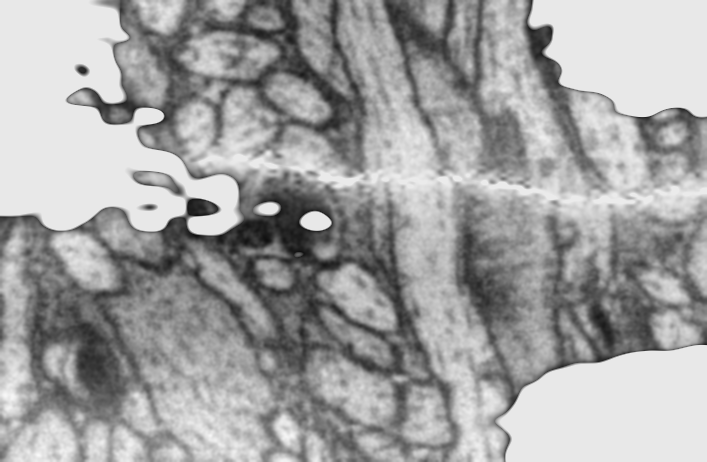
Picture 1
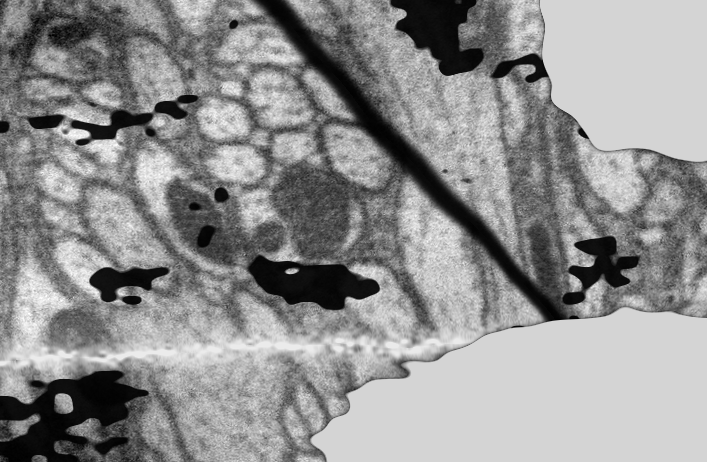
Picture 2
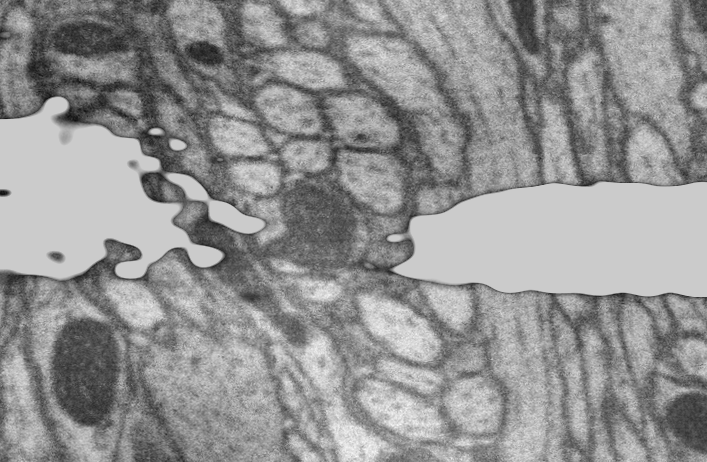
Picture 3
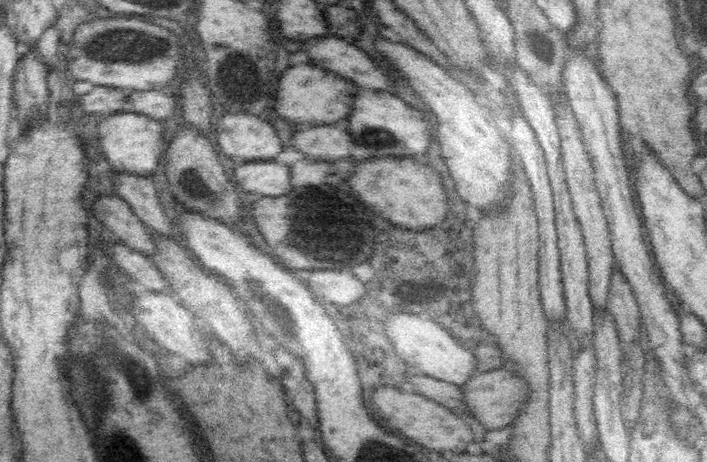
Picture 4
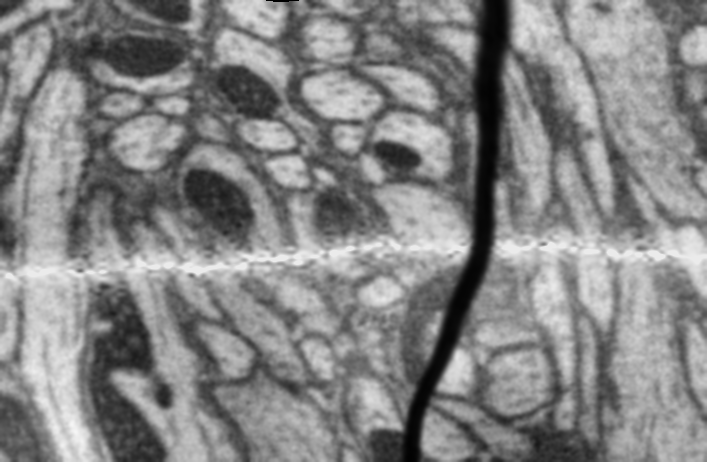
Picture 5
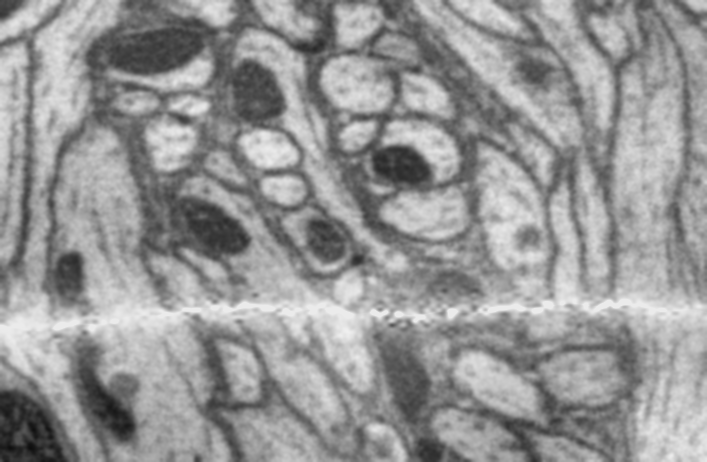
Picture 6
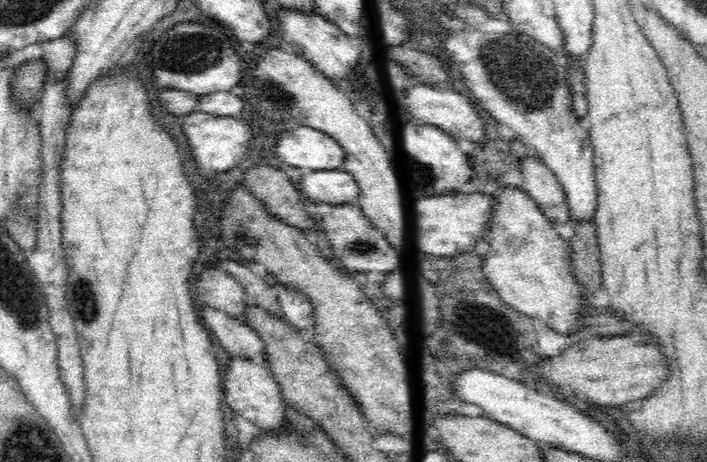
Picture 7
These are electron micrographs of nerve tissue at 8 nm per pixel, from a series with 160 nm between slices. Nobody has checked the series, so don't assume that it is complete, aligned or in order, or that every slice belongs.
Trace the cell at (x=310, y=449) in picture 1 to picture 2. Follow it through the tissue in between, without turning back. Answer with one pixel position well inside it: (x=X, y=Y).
(x=306, y=402)

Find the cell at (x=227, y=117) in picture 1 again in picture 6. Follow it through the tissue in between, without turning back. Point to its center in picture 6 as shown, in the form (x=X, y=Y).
(x=367, y=86)

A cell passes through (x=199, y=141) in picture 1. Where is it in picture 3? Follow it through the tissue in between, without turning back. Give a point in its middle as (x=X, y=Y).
(x=232, y=138)

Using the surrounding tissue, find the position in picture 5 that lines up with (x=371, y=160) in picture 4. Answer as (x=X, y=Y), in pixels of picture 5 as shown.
(x=368, y=163)

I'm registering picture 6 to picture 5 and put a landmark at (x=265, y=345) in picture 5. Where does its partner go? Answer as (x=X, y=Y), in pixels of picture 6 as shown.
(x=250, y=339)

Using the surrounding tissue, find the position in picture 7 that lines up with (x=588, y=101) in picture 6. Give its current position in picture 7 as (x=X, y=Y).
(x=573, y=110)

